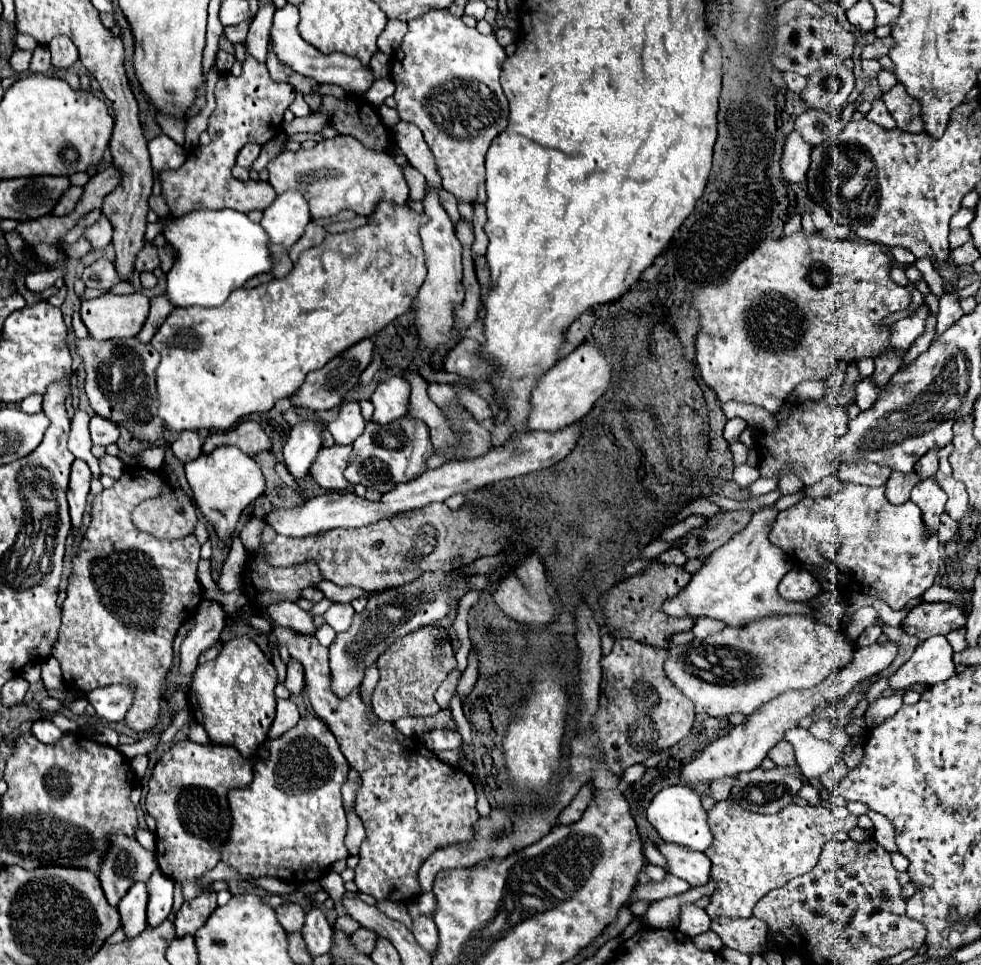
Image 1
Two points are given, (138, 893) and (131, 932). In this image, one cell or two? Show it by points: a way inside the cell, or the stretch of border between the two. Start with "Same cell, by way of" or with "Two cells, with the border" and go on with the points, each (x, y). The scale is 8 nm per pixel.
Same cell, by way of (142, 902)

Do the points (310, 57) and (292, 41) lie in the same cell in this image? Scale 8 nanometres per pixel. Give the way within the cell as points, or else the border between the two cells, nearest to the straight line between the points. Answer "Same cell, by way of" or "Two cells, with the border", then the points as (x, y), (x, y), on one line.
Same cell, by way of (307, 60)

